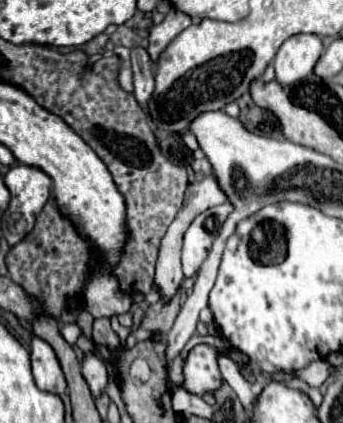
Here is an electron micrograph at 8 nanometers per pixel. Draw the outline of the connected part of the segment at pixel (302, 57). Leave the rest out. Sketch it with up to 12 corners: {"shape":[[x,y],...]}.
{"shape":[[316,34],[288,38],[274,58],[276,82],[290,86],[314,72]]}

